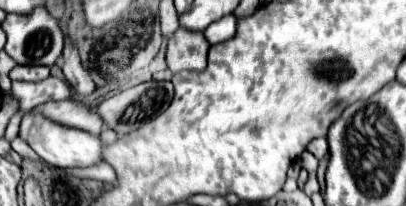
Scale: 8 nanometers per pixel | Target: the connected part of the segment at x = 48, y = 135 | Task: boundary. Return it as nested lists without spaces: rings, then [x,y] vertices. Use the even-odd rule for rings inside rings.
[[[26,112],[20,122],[18,136],[48,164],[60,166],[60,168],[72,168],[72,166],[92,166],[102,160],[102,142],[98,136],[92,136],[84,130],[62,126],[56,122],[50,122],[50,118],[34,112]]]

